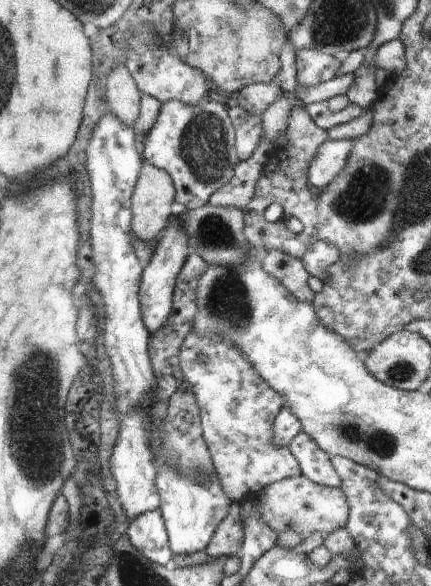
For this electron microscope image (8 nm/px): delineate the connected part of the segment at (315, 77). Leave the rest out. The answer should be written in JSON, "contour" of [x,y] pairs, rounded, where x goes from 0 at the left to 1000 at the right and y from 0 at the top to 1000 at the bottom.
{"contour":[[[731,82],[691,84],[684,99],[689,137],[701,147],[738,147],[777,130],[789,108],[780,97]]]}

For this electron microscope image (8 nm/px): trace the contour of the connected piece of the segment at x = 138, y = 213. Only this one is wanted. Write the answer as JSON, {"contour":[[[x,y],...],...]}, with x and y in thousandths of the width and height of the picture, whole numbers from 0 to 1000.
{"contour":[[[332,271],[327,292],[304,334],[304,396],[336,411],[355,411],[392,386],[406,365],[406,317],[394,299]]]}

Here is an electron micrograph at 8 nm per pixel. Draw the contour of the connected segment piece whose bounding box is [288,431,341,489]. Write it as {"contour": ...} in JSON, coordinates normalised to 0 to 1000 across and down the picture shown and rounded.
{"contour":[[[696,735],[668,766],[687,780],[698,804],[726,824],[773,834],[789,833],[791,816],[770,795],[768,780],[705,737]]]}

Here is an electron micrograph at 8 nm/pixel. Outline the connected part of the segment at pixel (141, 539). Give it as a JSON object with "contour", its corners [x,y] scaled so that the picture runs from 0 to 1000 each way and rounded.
{"contour":[[[369,869],[318,881],[304,889],[292,911],[306,932],[355,961],[381,968],[404,951]]]}

